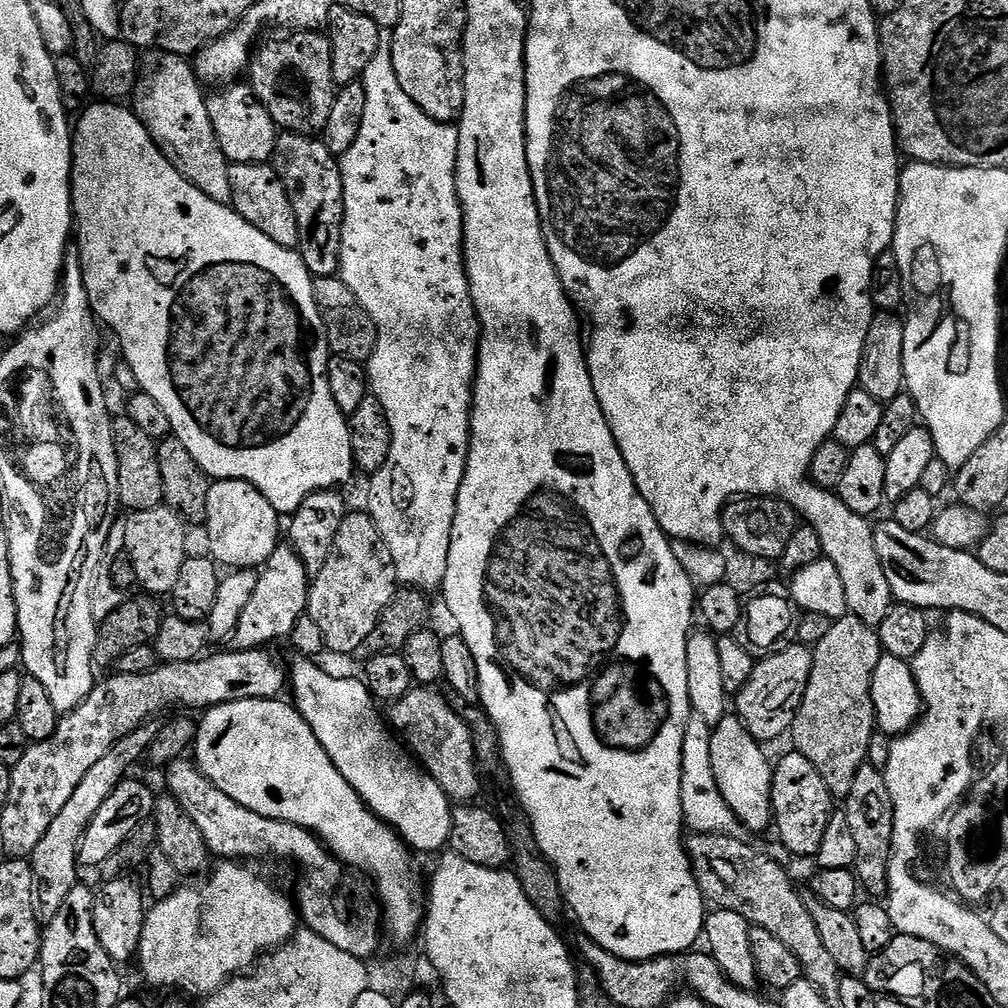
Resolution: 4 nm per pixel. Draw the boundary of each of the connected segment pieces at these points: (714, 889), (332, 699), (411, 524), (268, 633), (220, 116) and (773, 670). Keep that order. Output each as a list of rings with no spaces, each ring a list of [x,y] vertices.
[[[697,832],[687,837],[686,847],[692,873],[705,901],[712,903],[713,900],[716,908],[734,910],[734,914],[742,914],[749,925],[770,930],[774,938],[781,939],[794,950],[804,971],[803,979],[809,980],[830,1005],[839,1005],[841,970],[834,958],[830,958],[818,935],[818,926],[814,926],[805,897],[800,897],[787,870],[766,853],[751,848],[744,840],[735,840],[733,836]]]
[[[297,655],[295,659],[292,668],[290,664],[290,692],[292,688],[294,707],[311,726],[322,750],[330,754],[342,778],[354,786],[374,815],[400,833],[400,839],[409,849],[417,853],[439,853],[447,849],[453,805],[442,786],[434,782],[434,778],[420,767],[390,731],[363,679],[347,680],[344,676],[331,676],[316,665],[319,663],[315,659],[302,655]]]
[[[381,39],[378,54],[370,66],[366,66],[362,77],[366,90],[366,110],[362,114],[362,130],[354,138],[354,146],[339,157],[344,191],[344,221],[342,222],[342,242],[340,243],[339,277],[354,290],[354,298],[362,302],[366,314],[376,324],[376,345],[374,354],[366,361],[370,395],[382,402],[386,418],[390,422],[390,458],[382,470],[371,473],[372,485],[368,488],[366,511],[372,517],[382,534],[382,542],[390,546],[390,558],[394,558],[394,570],[397,581],[409,588],[418,588],[425,594],[439,589],[446,578],[446,566],[450,558],[450,542],[454,530],[454,514],[458,506],[458,494],[468,461],[468,447],[472,437],[472,386],[476,382],[476,356],[480,352],[480,320],[476,316],[476,307],[470,294],[468,276],[464,273],[464,211],[460,208],[460,199],[456,193],[456,163],[458,162],[458,134],[456,124],[443,124],[430,118],[398,86],[398,74],[394,74],[391,39]]]
[[[277,544],[274,554],[270,554],[270,558],[259,569],[254,594],[250,594],[250,602],[246,610],[242,610],[242,618],[238,618],[238,626],[230,638],[231,647],[250,650],[272,646],[268,644],[275,640],[287,641],[294,630],[294,622],[298,622],[298,618],[308,611],[309,587],[310,577],[302,558],[298,558],[291,544]]]
[[[233,82],[217,92],[220,92],[217,96],[207,97],[210,122],[214,126],[218,146],[222,146],[222,154],[228,159],[229,165],[269,163],[276,153],[278,129],[266,106],[262,106],[251,87],[244,82]]]
[[[799,642],[778,654],[765,656],[757,663],[750,682],[746,682],[746,686],[734,696],[735,715],[740,717],[755,740],[767,742],[789,735],[796,711],[806,694],[811,669],[812,648]]]

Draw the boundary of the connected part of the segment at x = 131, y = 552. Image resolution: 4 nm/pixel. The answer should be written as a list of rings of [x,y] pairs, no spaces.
[[[165,505],[131,512],[126,518],[122,540],[126,548],[125,555],[134,566],[137,585],[147,595],[156,598],[171,595],[175,583],[178,582],[179,571],[188,557],[185,523],[176,512]]]

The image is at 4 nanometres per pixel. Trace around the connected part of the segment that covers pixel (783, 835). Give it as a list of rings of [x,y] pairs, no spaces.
[[[789,750],[780,761],[775,761],[772,770],[772,818],[774,832],[776,828],[786,851],[796,856],[815,858],[834,811],[832,804],[834,797],[830,790],[826,790],[826,782],[822,782],[822,774],[818,774],[810,758]]]

